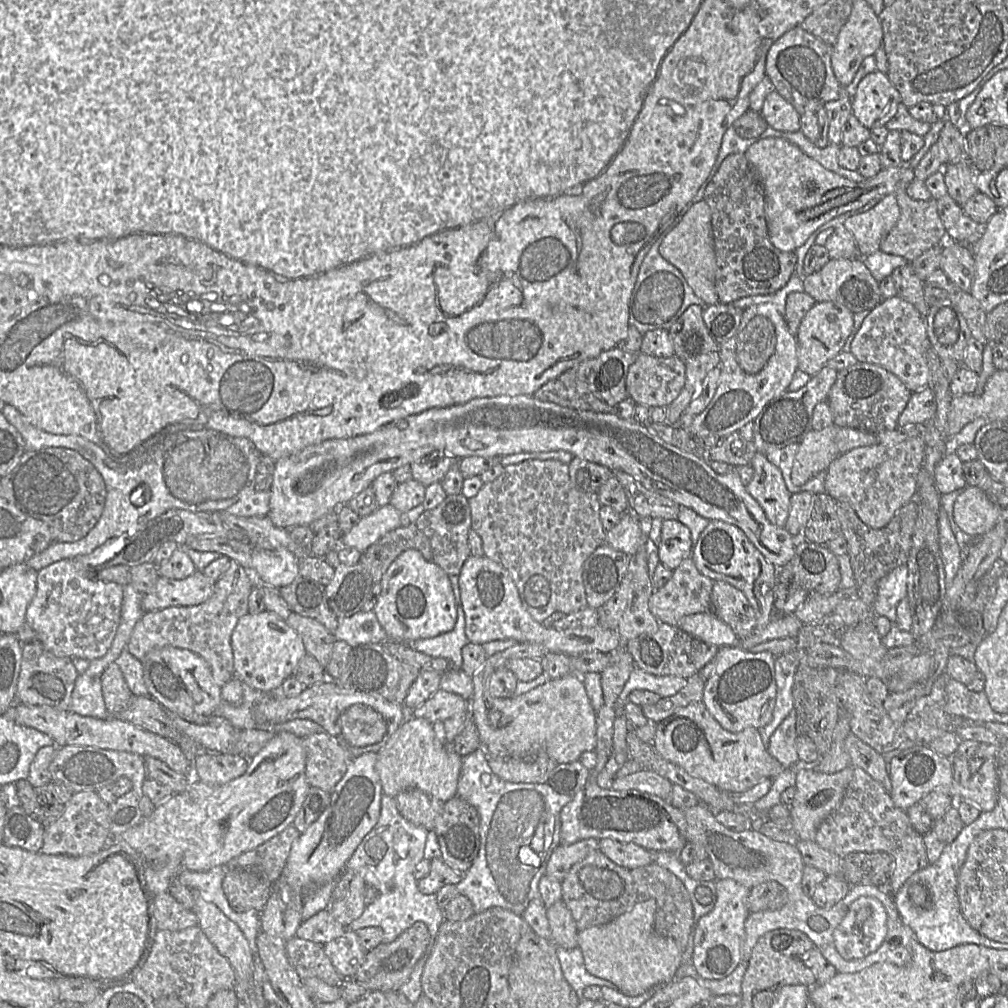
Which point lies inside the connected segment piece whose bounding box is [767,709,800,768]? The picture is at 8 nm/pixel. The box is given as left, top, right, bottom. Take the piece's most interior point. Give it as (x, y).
(782, 745)

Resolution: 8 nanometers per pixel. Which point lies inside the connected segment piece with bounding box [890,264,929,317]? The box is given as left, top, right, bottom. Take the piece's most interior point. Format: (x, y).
(909, 287)

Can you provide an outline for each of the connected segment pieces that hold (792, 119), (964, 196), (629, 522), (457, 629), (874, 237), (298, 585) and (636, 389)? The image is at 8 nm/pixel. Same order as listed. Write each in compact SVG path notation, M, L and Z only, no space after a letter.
M775 90L766 96L760 114L776 130L796 132L801 129L800 114Z
M968 162L946 165L943 170L948 195L959 205L963 204L974 194L978 193L976 187L977 173Z
M631 511L620 514L620 522L607 532L605 544L633 557L643 543L641 520Z
M458 605L458 618L451 631L433 638L420 639L407 644L418 652L432 657L445 658L450 662L452 669L460 669L462 648L469 643L465 634L465 615Z
M893 194L883 196L869 210L850 216L843 226L855 240L859 254L864 258L880 250L880 244L896 225L900 208Z
M298 576L291 584L279 588L279 592L291 612L314 619L329 632L335 632L338 616L327 603L324 585Z
M638 353L627 373L626 390L636 404L665 407L679 396L685 375L685 362L676 356L665 358Z

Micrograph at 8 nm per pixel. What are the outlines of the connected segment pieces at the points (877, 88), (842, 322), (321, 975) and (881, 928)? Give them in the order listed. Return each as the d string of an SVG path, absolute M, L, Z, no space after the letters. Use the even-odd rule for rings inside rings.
M876 70L864 76L851 97L852 115L869 130L883 127L901 103L901 96L887 74Z
M817 302L803 317L795 334L798 371L812 377L819 373L830 359L843 351L847 351L849 343L856 332L854 315L843 305L832 302Z
M293 937L285 942L285 952L289 962L302 980L316 977L330 985L338 985L343 980L343 977L336 971L331 960L326 955L324 944L322 943Z
M874 897L856 899L834 929L834 944L846 960L861 959L878 949L887 934L886 912Z

